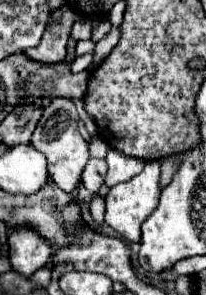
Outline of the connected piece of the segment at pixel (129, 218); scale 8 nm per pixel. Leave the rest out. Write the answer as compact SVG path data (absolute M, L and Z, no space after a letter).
M149 161L149 163L145 163L143 173L139 173L131 181L125 181L125 183L111 187L109 195L105 197L105 201L107 201L105 223L111 225L123 239L127 239L131 243L139 243L141 241L141 223L151 215L151 211L155 211L155 207L159 203L159 195L161 195L159 161Z

